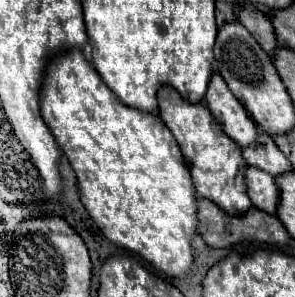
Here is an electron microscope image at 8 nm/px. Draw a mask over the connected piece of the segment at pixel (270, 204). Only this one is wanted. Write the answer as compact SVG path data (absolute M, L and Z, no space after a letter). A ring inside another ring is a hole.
M246 166L244 178L246 178L246 188L252 200L252 206L274 214L278 204L278 190L276 190L274 178L256 166Z

